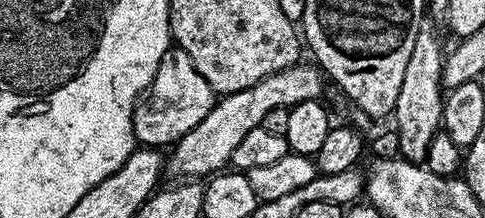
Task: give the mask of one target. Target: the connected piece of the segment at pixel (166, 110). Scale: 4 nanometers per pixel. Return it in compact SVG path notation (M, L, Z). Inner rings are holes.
M171 46L164 54L164 58L160 58L160 66L150 87L134 105L132 126L135 141L139 145L155 150L161 149L163 147L161 144L173 145L184 134L188 134L192 126L208 118L208 110L212 110L215 99L216 94L212 86L208 86L208 82L200 78L188 54L184 54L184 50L180 47Z

